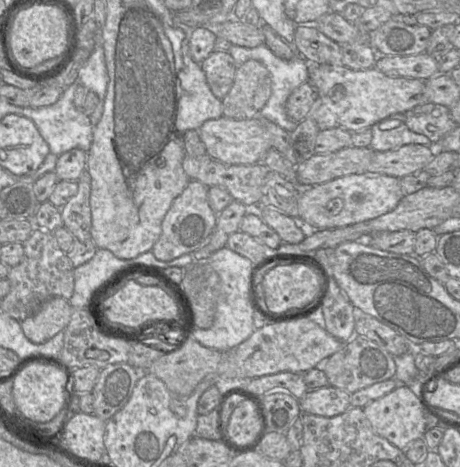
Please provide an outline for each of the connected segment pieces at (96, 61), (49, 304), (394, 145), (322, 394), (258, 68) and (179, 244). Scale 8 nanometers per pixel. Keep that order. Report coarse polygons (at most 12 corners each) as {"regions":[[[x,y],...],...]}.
{"regions":[[[96,43],[78,82],[99,98],[89,116],[95,127],[103,115],[109,82],[104,49]],[[53,297],[20,323],[42,344],[64,331],[69,300]],[[393,114],[372,127],[369,145],[375,152],[408,144],[429,146],[433,155],[442,153],[405,124],[405,114]],[[333,386],[309,390],[301,412],[324,417],[350,408],[350,394]],[[257,60],[237,66],[223,116],[258,116],[271,76]],[[190,180],[152,248],[161,261],[191,254],[215,229],[208,187]]]}

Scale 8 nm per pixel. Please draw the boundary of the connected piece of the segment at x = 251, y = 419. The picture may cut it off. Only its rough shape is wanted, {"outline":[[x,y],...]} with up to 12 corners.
{"outline":[[243,400],[230,415],[221,442],[231,448],[256,437],[254,403]]}

